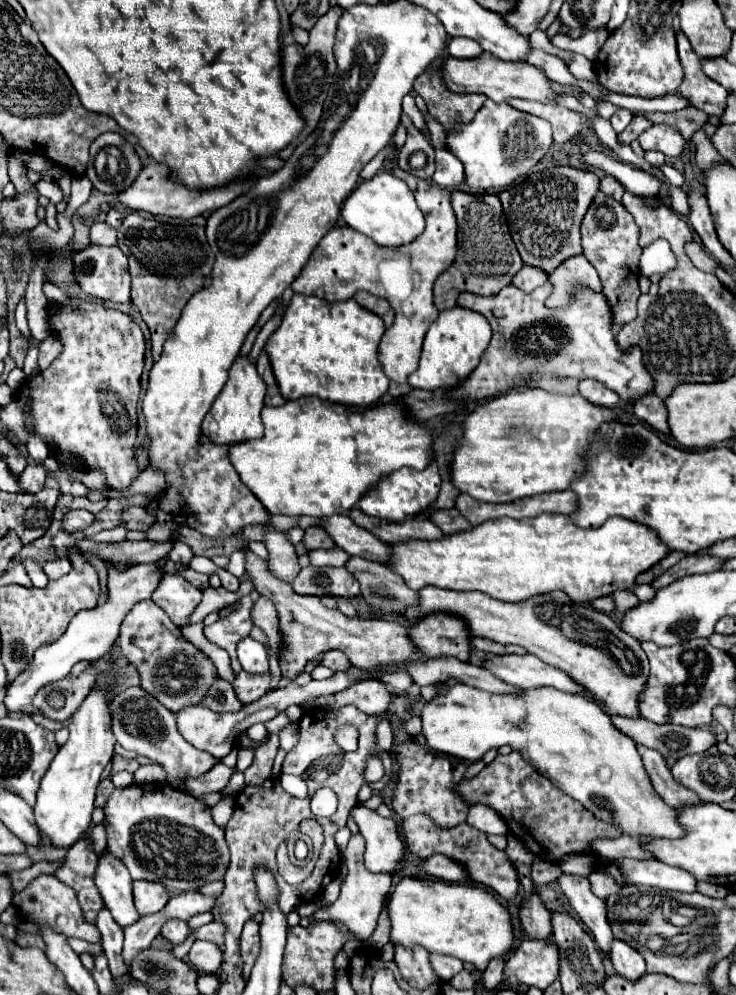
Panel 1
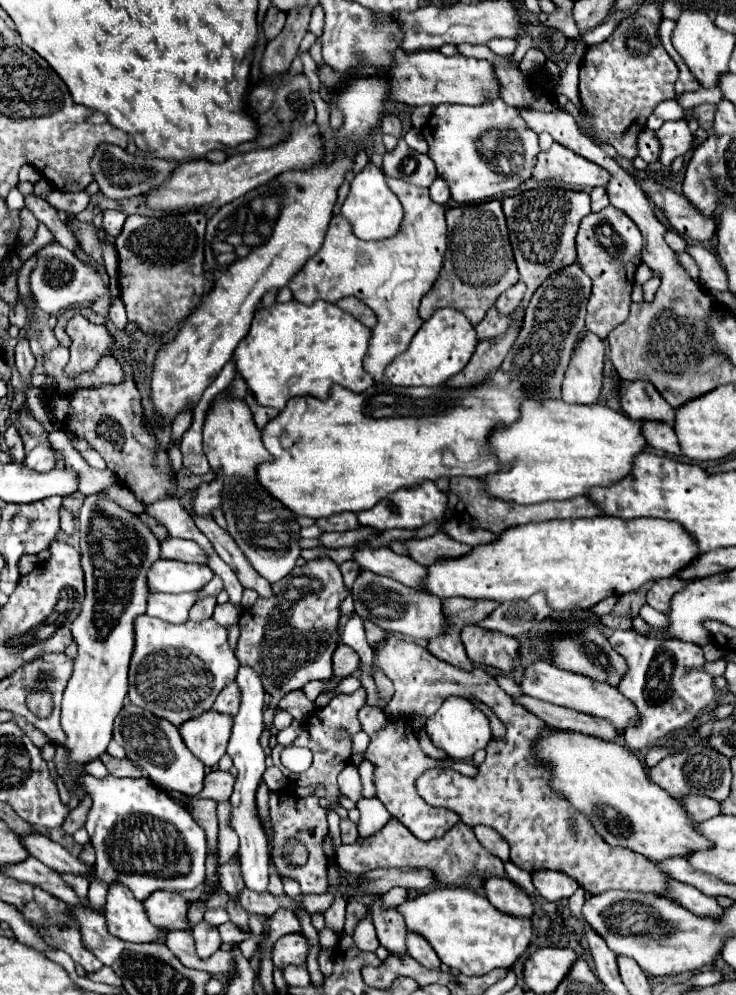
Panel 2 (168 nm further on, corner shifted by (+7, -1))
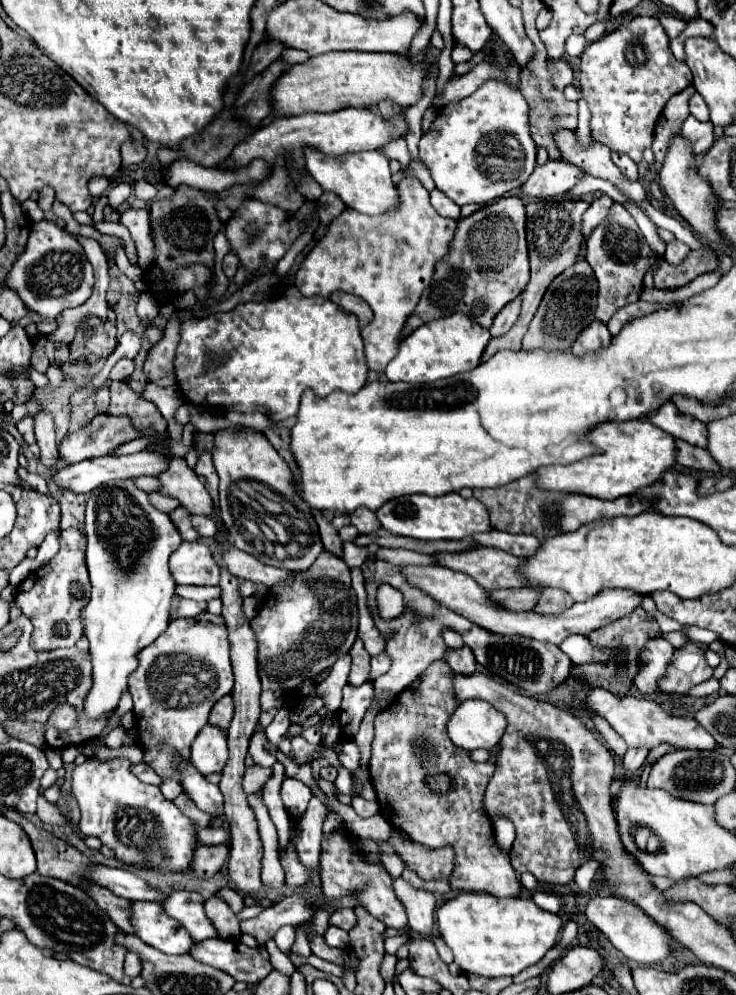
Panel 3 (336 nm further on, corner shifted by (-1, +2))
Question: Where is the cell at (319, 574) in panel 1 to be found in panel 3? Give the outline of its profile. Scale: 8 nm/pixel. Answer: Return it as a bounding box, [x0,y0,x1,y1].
[250,549,358,693]

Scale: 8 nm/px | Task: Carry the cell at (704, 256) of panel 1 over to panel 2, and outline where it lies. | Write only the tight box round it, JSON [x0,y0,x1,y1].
[664,230,686,252]

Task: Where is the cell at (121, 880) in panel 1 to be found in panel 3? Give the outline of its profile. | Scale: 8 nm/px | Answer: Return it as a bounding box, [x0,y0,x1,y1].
[130,901,192,953]

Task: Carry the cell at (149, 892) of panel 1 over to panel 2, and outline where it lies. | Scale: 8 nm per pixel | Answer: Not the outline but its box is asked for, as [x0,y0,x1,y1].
[144,890,192,930]

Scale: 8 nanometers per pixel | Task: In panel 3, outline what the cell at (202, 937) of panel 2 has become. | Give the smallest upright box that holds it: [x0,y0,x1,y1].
[204,897,240,939]

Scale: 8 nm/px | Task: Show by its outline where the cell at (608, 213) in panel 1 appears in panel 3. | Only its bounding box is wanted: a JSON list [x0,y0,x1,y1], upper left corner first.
[586,203,656,323]

